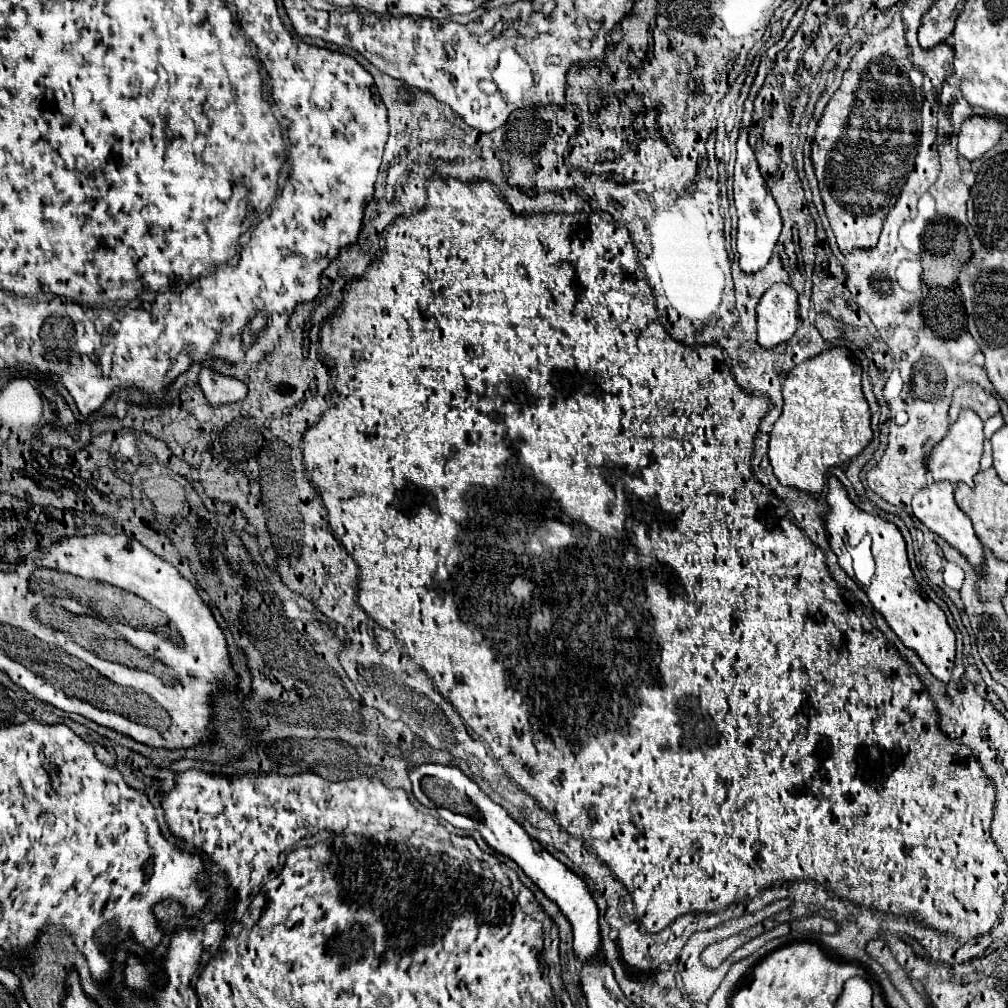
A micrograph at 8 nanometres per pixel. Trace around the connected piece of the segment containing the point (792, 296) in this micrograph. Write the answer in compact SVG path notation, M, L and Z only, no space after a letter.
M773 284L757 304L757 342L773 348L797 330L797 292L789 284Z

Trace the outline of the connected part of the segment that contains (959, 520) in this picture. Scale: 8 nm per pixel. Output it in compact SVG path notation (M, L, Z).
M931 482L931 484L927 484L925 488L921 488L921 492L917 492L913 496L913 516L919 518L929 530L939 534L943 540L947 540L951 546L955 546L975 566L977 572L983 572L983 546L981 546L979 538L973 532L969 516L963 514L959 510L959 506L955 504L953 492L955 492L953 484L949 484L949 482Z

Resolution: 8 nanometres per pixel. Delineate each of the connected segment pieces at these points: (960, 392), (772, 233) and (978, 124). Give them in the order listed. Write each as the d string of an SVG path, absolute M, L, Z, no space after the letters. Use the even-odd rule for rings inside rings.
M963 384L955 388L953 392L953 404L951 404L951 418L959 414L959 410L971 408L975 410L983 420L991 418L999 412L999 404L995 396L987 390L983 390L979 384Z
M753 84L753 92L749 92L749 98L745 102L745 112L743 112L743 120L741 120L741 130L739 130L739 140L737 140L737 164L735 164L735 206L737 206L737 214L739 214L739 226L737 226L737 252L739 252L739 266L745 274L755 274L759 270L763 270L771 256L773 250L777 246L779 234L781 234L781 214L779 208L773 200L773 196L767 190L765 178L761 176L759 168L757 168L757 158L753 156L753 150L749 148L749 124L753 118L753 100L757 98L757 92L761 84Z
M973 114L961 124L957 150L967 160L977 160L999 142L1003 132L1007 132L1007 124L999 118Z

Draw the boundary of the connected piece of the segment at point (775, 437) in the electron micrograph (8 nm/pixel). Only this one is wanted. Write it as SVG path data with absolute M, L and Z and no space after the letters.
M845 346L829 348L787 372L783 412L769 434L769 460L783 486L819 494L825 472L857 456L871 438L871 414L861 390L861 366L853 362Z

